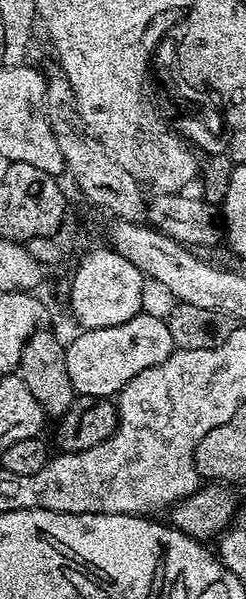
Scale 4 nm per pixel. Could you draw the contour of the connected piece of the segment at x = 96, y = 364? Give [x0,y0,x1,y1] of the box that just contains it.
[66,313,174,399]

